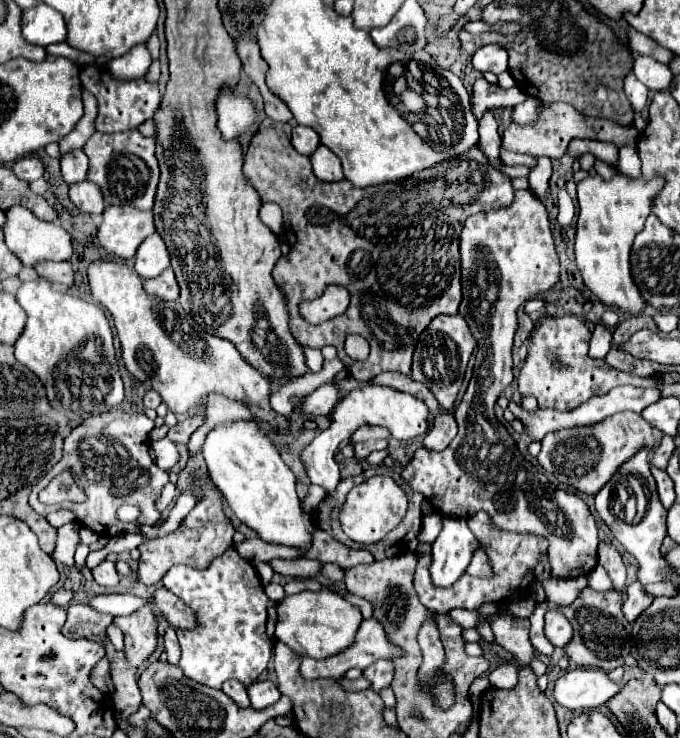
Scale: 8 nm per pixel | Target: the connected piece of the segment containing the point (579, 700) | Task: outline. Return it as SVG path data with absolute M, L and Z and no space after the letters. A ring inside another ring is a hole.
M572 668L556 680L554 698L568 710L590 710L606 704L620 686L596 668Z

